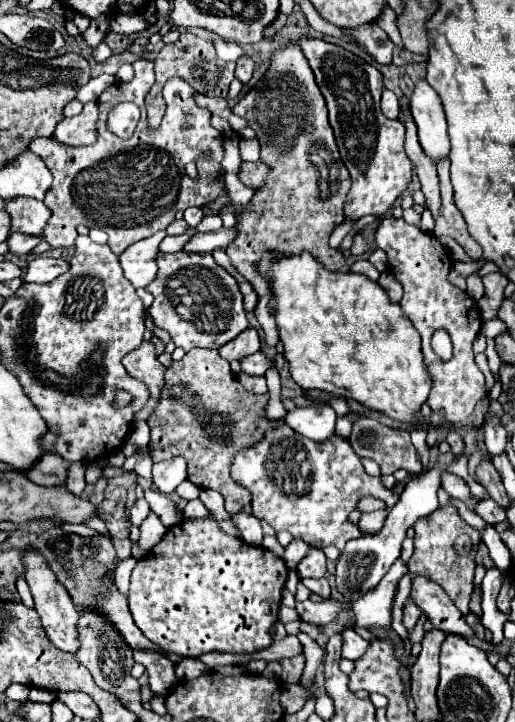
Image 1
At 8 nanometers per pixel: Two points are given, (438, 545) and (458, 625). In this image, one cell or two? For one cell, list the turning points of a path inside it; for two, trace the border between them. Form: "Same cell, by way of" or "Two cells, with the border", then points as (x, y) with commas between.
Two cells, with the border (412, 578), (423, 575), (439, 583), (442, 589), (449, 595), (449, 598), (456, 604), (456, 607), (460, 609), (461, 614), (466, 615)

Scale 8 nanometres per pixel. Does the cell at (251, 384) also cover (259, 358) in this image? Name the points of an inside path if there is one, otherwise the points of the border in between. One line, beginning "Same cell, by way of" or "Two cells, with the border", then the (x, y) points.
Two cells, with the border (242, 372), (246, 375), (264, 376)

